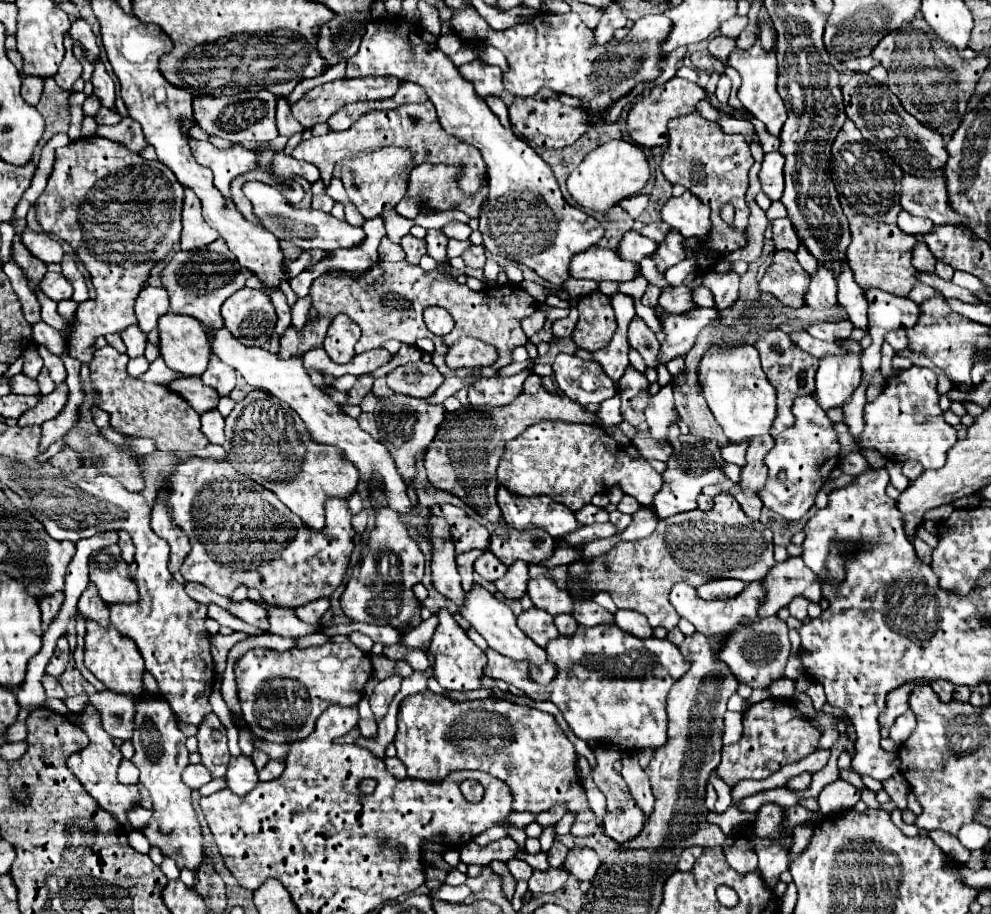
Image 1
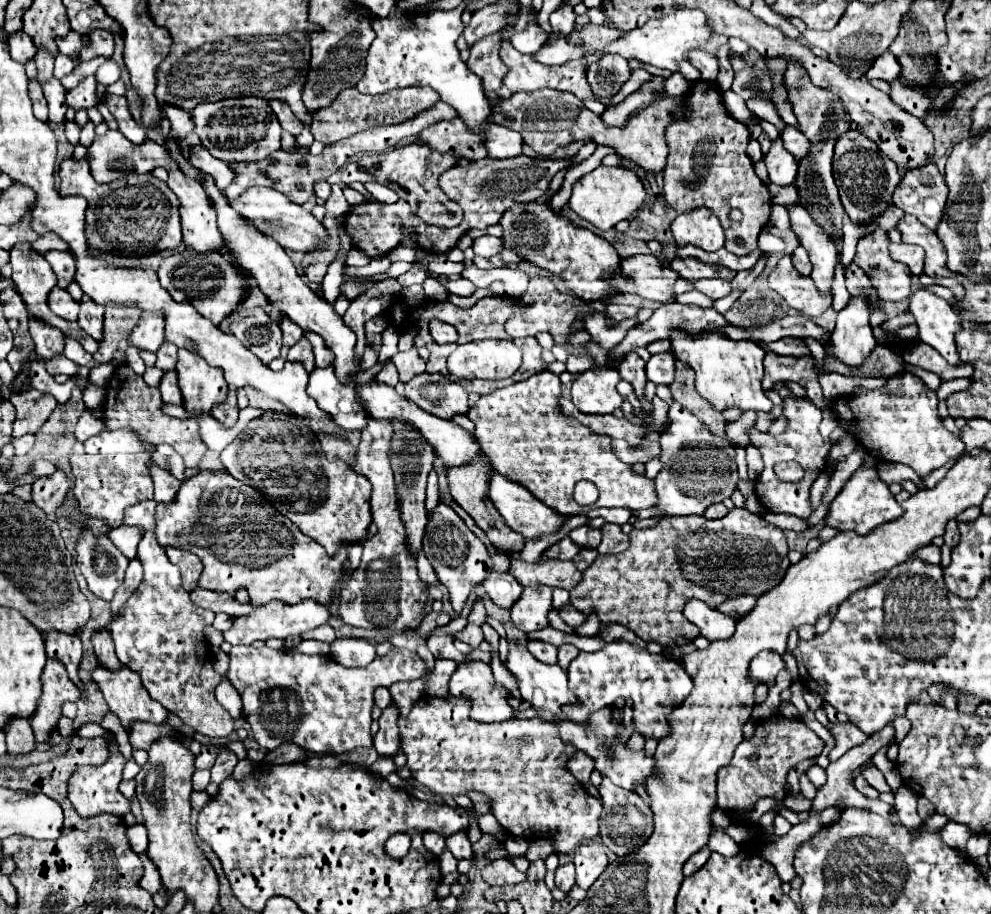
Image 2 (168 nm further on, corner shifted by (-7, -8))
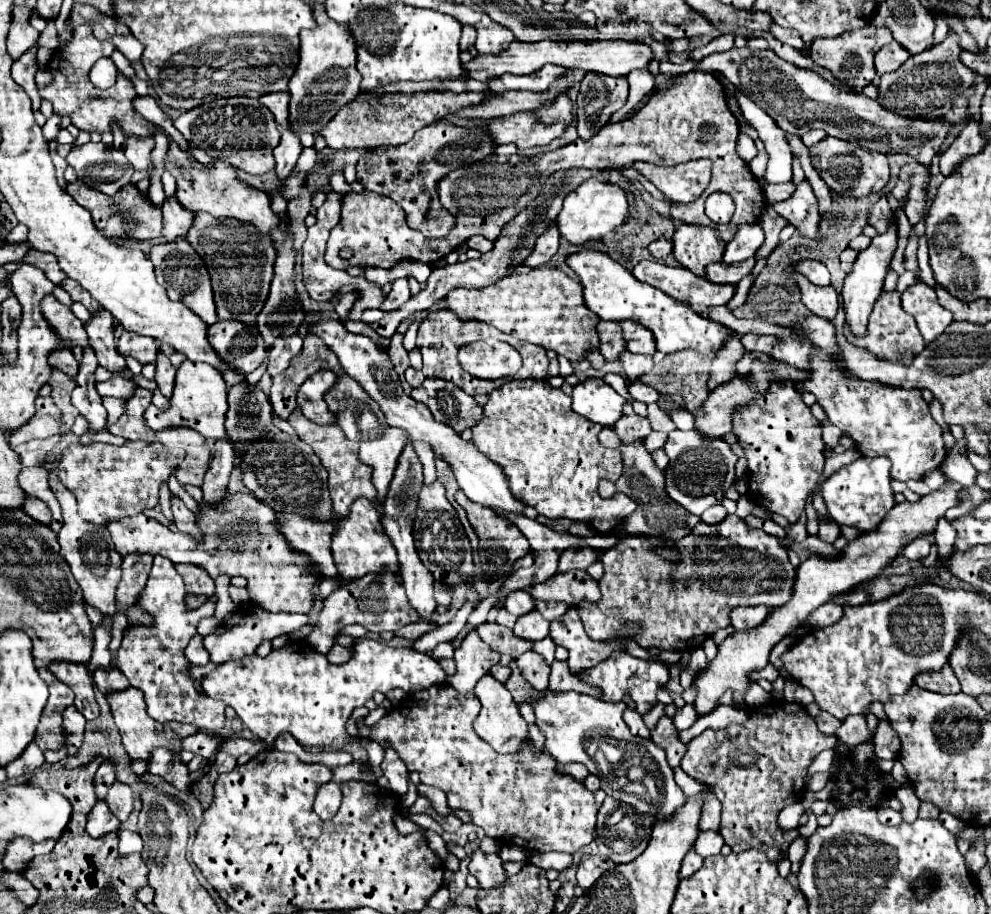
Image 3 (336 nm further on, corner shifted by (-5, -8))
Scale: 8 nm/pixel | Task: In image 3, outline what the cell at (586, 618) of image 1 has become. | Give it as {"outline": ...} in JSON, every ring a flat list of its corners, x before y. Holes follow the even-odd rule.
{"outline":[[534,599,535,608,542,613,542,617,546,617,548,621,556,621,562,617,562,613,566,613,570,607,566,603,556,603,556,601,541,601]]}

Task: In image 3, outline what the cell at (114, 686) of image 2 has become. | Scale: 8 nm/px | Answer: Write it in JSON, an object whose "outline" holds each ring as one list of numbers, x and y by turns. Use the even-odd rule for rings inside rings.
{"outline":[[128,687,124,691,106,693,106,699,110,703,112,717,116,721,116,727,120,731,120,735,122,735,122,743,124,743,126,753,130,755,130,759,144,759,144,761,148,761,150,759,150,751,154,747,166,747,166,749,172,749,172,751,180,753,180,739,198,731,194,725,186,725,186,723,178,723,178,721,160,723,160,721,152,719,146,713,146,705,144,705,144,697,142,697,140,689]]}

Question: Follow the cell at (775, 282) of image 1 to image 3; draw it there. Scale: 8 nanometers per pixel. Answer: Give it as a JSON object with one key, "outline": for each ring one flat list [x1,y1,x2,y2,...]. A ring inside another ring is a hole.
{"outline":[[790,273,802,293,802,303,818,317,824,317,824,319,832,319,836,315,836,309,838,309,838,291,828,285,828,287,818,287,818,285,812,285,806,277,798,275,798,273]]}

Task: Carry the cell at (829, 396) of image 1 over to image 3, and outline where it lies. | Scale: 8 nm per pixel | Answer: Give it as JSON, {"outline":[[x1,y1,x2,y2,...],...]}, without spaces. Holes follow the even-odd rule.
{"outline":[[888,229,888,233,884,235,876,235,870,243,868,249,860,251,858,253,858,259,852,267,852,273,846,275,844,279,844,289,842,289,842,299,844,299,844,313,846,313,846,323,852,331,854,337,860,337,860,335,866,335,866,325,868,325,868,317,872,313,872,307,876,303,876,299,880,297,880,291,882,291,882,283,884,283,884,277,886,277,886,269,890,265,890,259,896,251,896,231,894,229]]}

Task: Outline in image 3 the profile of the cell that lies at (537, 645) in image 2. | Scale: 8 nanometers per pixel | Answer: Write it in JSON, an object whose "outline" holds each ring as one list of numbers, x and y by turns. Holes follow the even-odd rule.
{"outline":[[526,651,516,659,518,667,522,669,526,681,534,689,546,689,548,687,548,677,550,677,550,665,544,661,544,657,536,651]]}

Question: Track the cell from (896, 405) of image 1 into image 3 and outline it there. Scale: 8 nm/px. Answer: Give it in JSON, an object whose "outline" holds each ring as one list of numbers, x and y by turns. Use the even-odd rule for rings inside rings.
{"outline":[[800,317,794,325,798,335,804,335,804,341,790,335,778,337,778,345,770,353,776,359,782,359,800,369,812,369,808,381,796,383,798,391,810,391,816,395,816,401,824,407,828,419,856,443,856,449,866,457,888,457,892,463,892,477,898,481,922,479,926,471,938,469,946,459,946,445,942,441,942,427,932,419,928,403,922,399,918,389,904,389,882,385,880,381,862,381,850,377,842,367,832,361,836,353,836,333,830,321,822,317],[812,347,820,347,818,353,812,353],[808,357,812,361,808,363]]}

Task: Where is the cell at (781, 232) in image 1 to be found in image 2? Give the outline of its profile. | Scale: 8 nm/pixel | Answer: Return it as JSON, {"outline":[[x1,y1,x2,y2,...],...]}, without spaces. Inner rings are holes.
{"outline":[[798,247,798,249,792,253,792,263,794,263,796,271,800,271,802,275,810,275,810,273,812,273,812,263,810,263,810,259,808,259,808,253,806,253,802,247]]}

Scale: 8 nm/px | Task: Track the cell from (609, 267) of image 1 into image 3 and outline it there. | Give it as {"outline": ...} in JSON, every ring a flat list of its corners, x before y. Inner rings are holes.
{"outline":[[640,261,638,265,634,265,632,275,642,283,648,283,656,289,662,289,664,293,668,293,676,301,692,307,696,313,704,313,710,305,726,305,734,295,734,285,716,285,716,283,706,281,704,277,690,273,686,267,670,267,670,265,658,263,658,261]]}

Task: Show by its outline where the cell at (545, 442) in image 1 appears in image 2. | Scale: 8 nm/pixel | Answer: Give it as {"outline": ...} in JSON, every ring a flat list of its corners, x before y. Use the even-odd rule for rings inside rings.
{"outline":[[542,371,536,377,482,395,476,401,468,411,468,419,476,425,474,437,492,467,526,487,536,499,560,515,576,515,578,503,572,493,580,479,592,481,600,491,600,499,592,507,654,507,658,503,654,481,632,473,630,465,612,453,608,435,592,433,574,417,564,417,558,409,558,395,562,395,560,379,550,371]]}

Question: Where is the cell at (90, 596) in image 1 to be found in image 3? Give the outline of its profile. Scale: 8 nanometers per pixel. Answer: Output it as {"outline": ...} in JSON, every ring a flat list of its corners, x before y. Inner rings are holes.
{"outline":[[98,667,94,671,94,683,104,691,118,691,118,689,126,689,130,683,126,681,126,677,122,675,120,669,116,667]]}

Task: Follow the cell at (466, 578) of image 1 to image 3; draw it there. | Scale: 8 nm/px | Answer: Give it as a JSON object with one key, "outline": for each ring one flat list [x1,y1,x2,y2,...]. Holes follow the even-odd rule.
{"outline":[[470,631,460,647,454,653,456,661,456,675,448,677,448,683,464,695,474,695,474,687,482,675,490,671,492,665,496,665,500,655,492,651,476,631]]}

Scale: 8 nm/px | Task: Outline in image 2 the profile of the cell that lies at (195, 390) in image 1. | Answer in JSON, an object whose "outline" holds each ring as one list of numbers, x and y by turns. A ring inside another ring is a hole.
{"outline":[[166,371,158,383,158,389,162,393,162,401,164,403,174,403,174,405,182,405,182,393,176,385,176,371]]}

